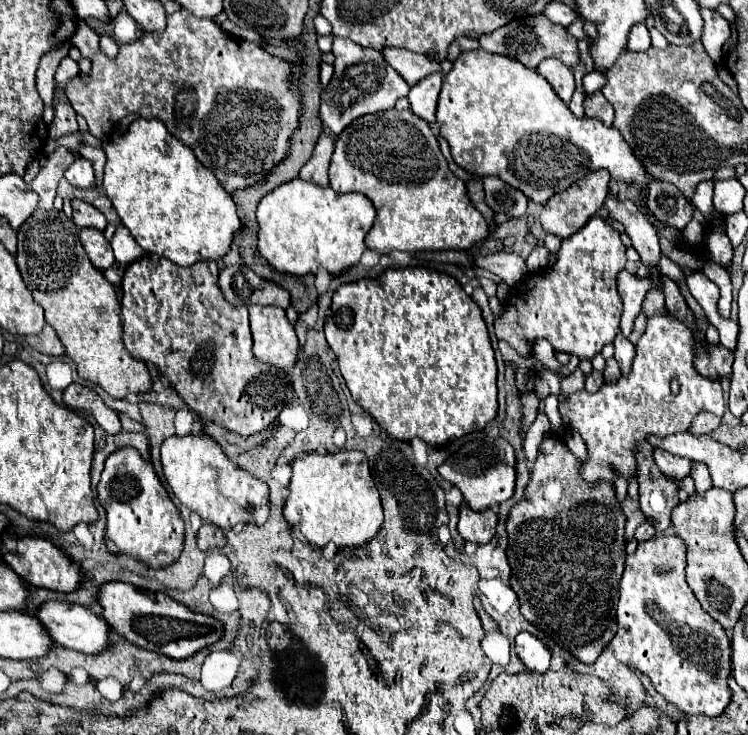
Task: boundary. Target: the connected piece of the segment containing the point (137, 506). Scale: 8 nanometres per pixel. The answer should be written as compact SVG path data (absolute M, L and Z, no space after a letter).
M120 448L110 454L98 482L98 500L106 510L106 536L122 554L136 558L150 568L166 568L180 558L184 544L184 522L178 508L158 480L154 466L134 448Z

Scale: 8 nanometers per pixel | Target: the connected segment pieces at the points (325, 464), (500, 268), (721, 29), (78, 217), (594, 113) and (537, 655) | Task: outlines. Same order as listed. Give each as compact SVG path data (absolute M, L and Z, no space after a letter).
M342 450L340 454L300 454L292 462L292 478L288 486L290 494L284 504L284 518L286 522L294 528L300 528L304 538L318 548L324 548L328 542L336 544L336 548L348 548L348 546L364 546L376 534L380 532L380 524L384 522L382 514L382 504L378 490L372 482L370 470L368 470L368 460L364 452L358 450Z
M498 252L490 256L476 256L476 264L482 270L488 270L502 278L510 288L520 284L528 276L528 268L522 256L516 256L516 252Z
M700 10L702 18L704 18L704 36L702 36L702 44L708 52L708 56L718 62L722 58L722 44L730 38L732 28L730 22L726 22L716 10Z
M72 200L72 210L74 210L74 224L78 228L92 226L92 228L98 228L100 232L104 232L108 222L98 208L94 208L92 204L88 204L84 200Z
M600 90L592 92L584 98L584 112L588 118L602 120L602 124L612 126L612 122L614 122L614 108L612 108L612 104L608 104L608 100L604 98L604 94Z
M520 632L514 640L514 648L518 658L524 662L524 666L536 674L544 674L550 666L550 650L534 638L530 632Z

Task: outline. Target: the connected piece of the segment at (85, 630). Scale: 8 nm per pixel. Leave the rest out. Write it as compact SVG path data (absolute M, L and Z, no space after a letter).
M50 600L48 604L42 604L36 614L34 614L40 624L44 624L44 628L48 628L54 644L62 646L62 648L70 648L70 650L78 650L78 652L86 652L86 654L94 654L94 652L102 652L110 646L108 640L108 624L102 616L90 612L84 606L78 604L68 604L68 602L56 602Z

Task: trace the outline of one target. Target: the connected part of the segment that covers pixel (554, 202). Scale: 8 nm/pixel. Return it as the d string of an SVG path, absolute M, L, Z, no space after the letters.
M604 168L590 172L582 182L572 184L572 188L566 188L564 192L552 196L552 200L546 202L546 206L540 214L542 228L548 234L554 234L554 236L560 236L560 238L572 236L602 208L602 204L608 196L608 188L610 188L610 172L604 172Z

